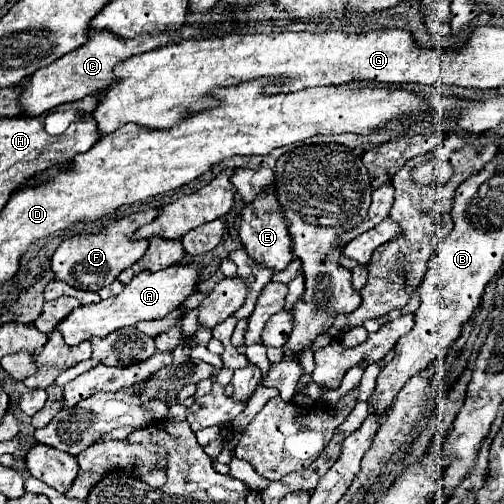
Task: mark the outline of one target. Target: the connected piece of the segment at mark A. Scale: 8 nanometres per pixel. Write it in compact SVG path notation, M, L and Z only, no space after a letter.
M180 263L180 265L160 269L156 273L142 271L122 289L122 293L118 293L106 301L100 301L96 305L82 305L80 309L72 311L56 329L64 335L64 341L68 345L78 345L90 337L106 337L112 331L136 325L138 321L162 319L170 311L178 309L192 291L196 291L196 287L200 283L202 269L204 267L200 263L188 263L188 265Z

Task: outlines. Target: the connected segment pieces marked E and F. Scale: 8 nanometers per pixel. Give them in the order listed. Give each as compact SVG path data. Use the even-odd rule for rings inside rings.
M274 193L260 195L260 197L256 197L256 203L250 203L244 207L242 223L240 223L240 239L242 239L244 249L248 251L248 257L254 263L258 263L260 267L272 269L274 273L284 271L290 265L290 261L294 259L288 225L284 221L284 215L280 211L280 205L278 205Z
M158 209L132 213L128 217L122 217L114 223L110 223L108 227L104 227L104 231L100 231L96 235L82 235L78 241L74 235L74 237L62 241L52 257L54 277L58 281L66 281L68 285L72 285L76 289L84 289L84 291L96 291L100 287L110 285L120 275L122 269L134 265L146 253L148 241L146 239L136 241L136 239L132 239L132 235L140 225L150 223L156 215L158 215Z

